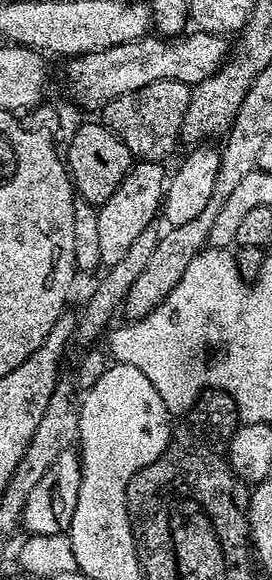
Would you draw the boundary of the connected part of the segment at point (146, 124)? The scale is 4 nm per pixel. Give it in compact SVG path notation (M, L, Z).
M158 81L141 87L141 91L129 91L129 95L117 95L117 99L102 106L102 124L125 147L129 147L132 158L141 161L166 162L166 157L180 144L181 123L185 123L185 111L189 111L192 86L180 81Z

